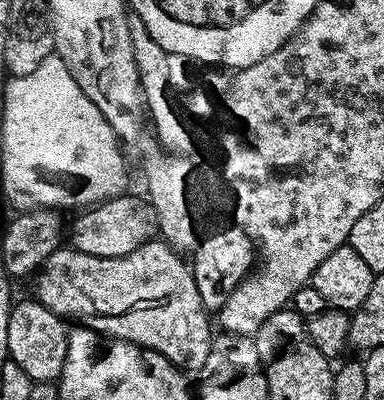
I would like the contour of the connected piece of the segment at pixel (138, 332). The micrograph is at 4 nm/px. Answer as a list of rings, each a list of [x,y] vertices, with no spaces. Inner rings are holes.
[[[148,241],[143,243],[143,247],[135,247],[135,251],[118,257],[87,255],[72,247],[62,247],[45,260],[35,274],[35,280],[36,300],[66,322],[93,329],[114,341],[130,341],[140,349],[155,351],[182,371],[199,371],[207,363],[207,355],[211,351],[210,314],[203,299],[199,299],[199,287],[195,287],[193,270],[186,258],[175,252],[165,241]]]

